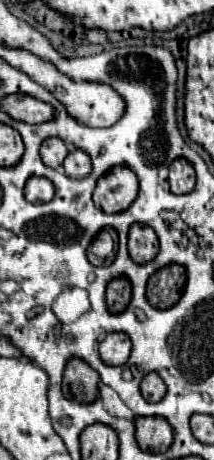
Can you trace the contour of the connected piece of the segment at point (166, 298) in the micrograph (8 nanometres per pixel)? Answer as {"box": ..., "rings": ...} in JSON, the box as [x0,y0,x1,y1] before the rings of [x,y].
{"box":[146,265,186,309],"rings":[[[168,265],[168,267],[158,269],[150,277],[146,297],[148,297],[150,305],[156,309],[170,309],[182,297],[184,285],[186,285],[184,267]]]}

